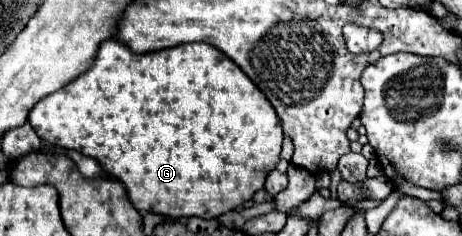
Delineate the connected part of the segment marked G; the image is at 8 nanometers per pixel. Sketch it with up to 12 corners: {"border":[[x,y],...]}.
{"border":[[115,39],[29,113],[137,211],[215,219],[283,129],[207,43]]}

